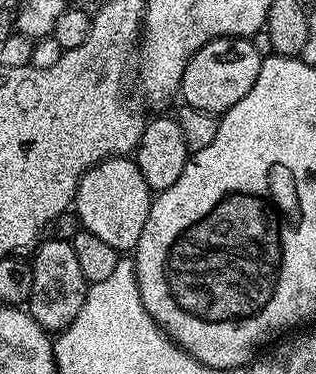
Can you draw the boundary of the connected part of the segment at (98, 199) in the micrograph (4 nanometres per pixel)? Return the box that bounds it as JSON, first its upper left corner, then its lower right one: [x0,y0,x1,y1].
[73,157,153,253]

